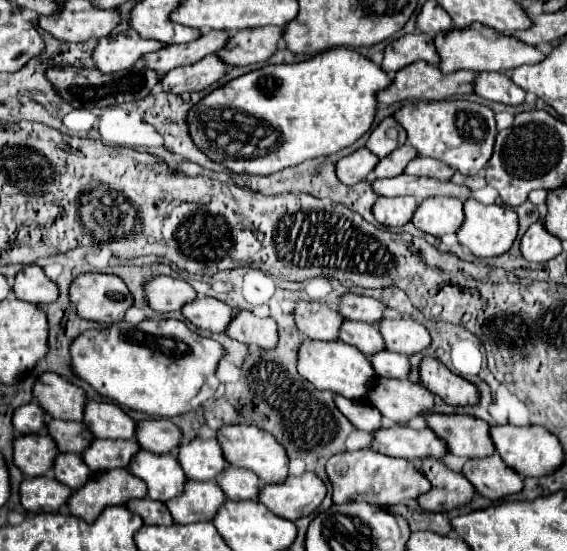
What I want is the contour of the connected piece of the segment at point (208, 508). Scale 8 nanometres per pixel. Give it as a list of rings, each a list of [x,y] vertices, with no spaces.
[[[187,480],[185,492],[179,498],[175,496],[173,500],[167,500],[165,506],[177,524],[191,524],[213,520],[223,502],[225,494],[221,494],[221,488],[217,488],[215,482]]]

